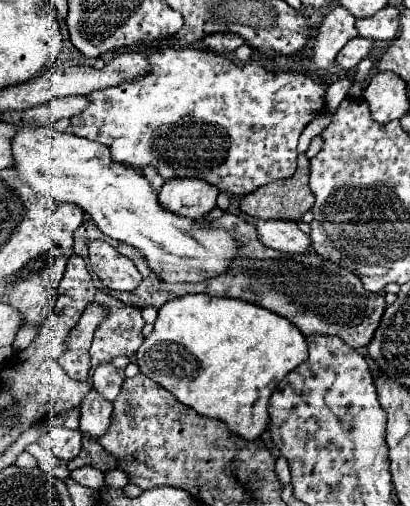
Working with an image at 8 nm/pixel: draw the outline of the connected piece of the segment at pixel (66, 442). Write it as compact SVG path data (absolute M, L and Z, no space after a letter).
M53 425L43 433L39 445L51 451L57 459L71 461L81 453L81 433L75 429Z

